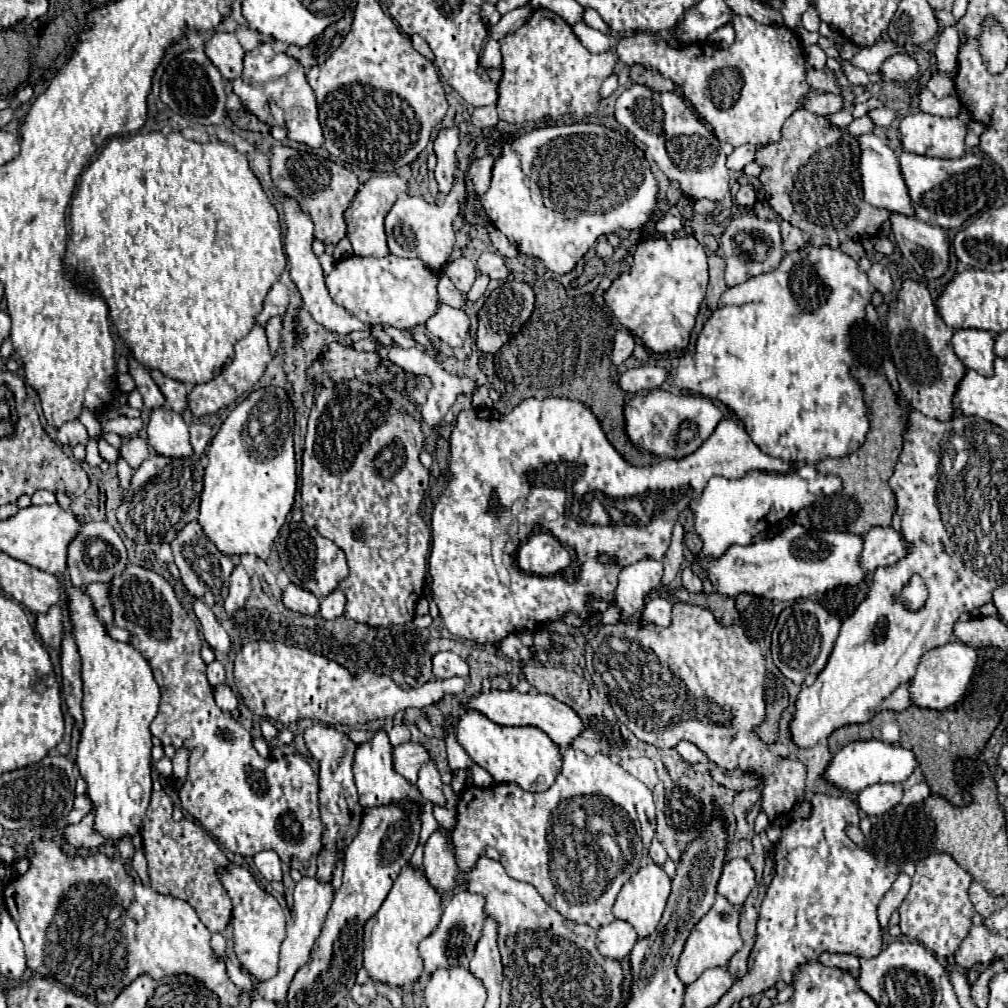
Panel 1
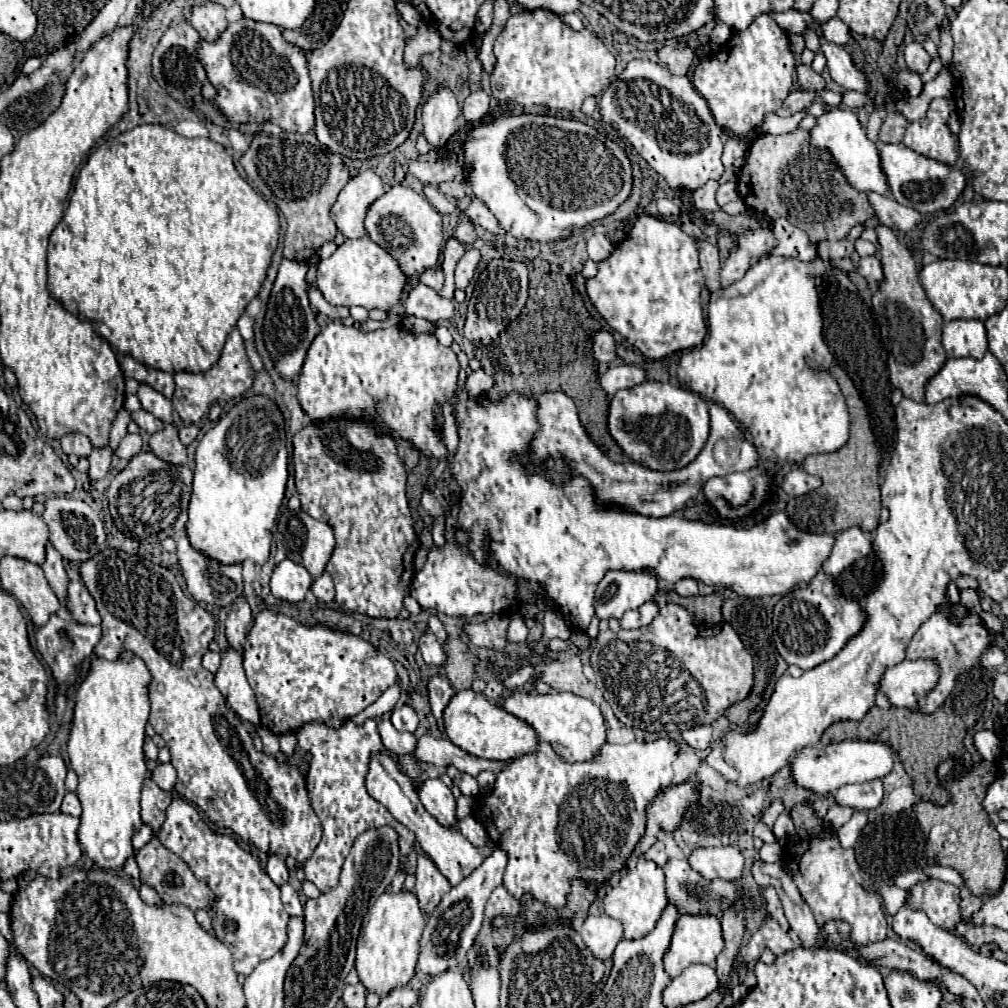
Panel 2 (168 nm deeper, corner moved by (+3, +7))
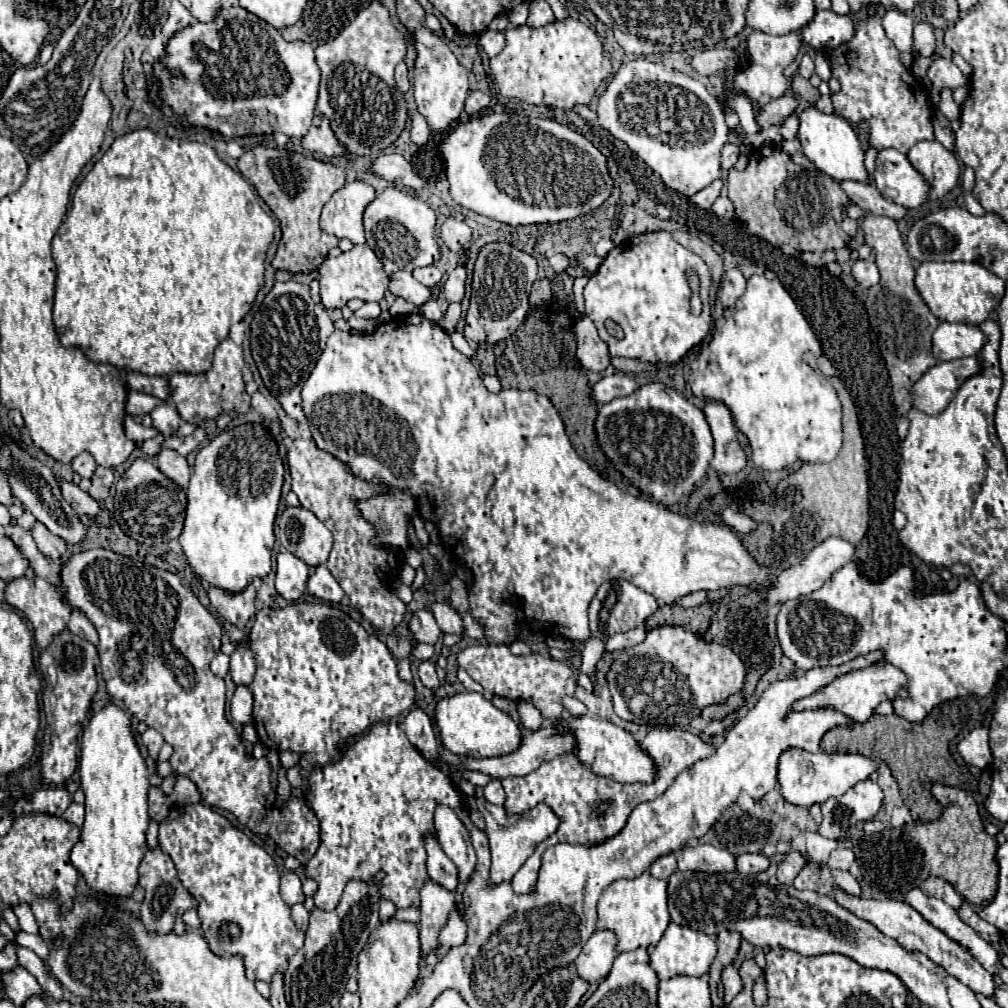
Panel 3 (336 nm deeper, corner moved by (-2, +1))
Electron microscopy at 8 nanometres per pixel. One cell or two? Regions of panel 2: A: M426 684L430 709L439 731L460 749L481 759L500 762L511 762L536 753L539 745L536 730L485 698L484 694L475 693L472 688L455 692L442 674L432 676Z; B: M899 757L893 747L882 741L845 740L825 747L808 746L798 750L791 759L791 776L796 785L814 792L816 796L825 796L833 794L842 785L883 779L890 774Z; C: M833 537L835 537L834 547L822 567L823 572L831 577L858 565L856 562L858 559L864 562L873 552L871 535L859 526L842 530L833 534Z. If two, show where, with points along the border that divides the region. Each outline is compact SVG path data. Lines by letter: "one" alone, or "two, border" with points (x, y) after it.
A: two, border (455, 692), (443, 711), (444, 734)
B: one
C: one

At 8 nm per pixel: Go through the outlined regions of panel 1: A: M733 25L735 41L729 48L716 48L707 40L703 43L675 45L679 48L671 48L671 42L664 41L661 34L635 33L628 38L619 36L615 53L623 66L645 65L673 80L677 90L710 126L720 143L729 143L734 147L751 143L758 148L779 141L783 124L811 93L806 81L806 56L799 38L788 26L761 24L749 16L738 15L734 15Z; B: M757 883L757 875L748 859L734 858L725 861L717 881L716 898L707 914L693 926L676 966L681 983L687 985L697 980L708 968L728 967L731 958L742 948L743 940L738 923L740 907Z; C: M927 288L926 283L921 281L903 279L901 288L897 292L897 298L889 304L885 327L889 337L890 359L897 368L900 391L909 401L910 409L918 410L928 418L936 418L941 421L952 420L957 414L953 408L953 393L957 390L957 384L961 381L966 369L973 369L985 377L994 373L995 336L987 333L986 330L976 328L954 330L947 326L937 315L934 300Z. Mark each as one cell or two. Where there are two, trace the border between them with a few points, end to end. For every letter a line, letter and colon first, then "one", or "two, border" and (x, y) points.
A: one
B: two, border (716, 895), (722, 895), (734, 906), (739, 907)
C: two, border (954, 330), (950, 338), (950, 344), (956, 357), (965, 369)

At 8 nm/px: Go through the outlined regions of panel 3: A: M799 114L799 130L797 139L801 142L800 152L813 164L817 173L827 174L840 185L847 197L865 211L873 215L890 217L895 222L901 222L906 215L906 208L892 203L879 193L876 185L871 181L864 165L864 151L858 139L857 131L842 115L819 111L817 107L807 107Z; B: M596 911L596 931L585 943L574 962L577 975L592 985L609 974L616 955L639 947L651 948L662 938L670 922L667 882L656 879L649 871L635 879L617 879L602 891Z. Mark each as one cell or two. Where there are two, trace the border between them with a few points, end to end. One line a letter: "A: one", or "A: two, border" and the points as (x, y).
A: two, border (870, 181), (845, 179), (840, 182)
B: two, border (596, 930), (609, 929), (614, 934), (616, 938), (614, 948), (617, 954)

